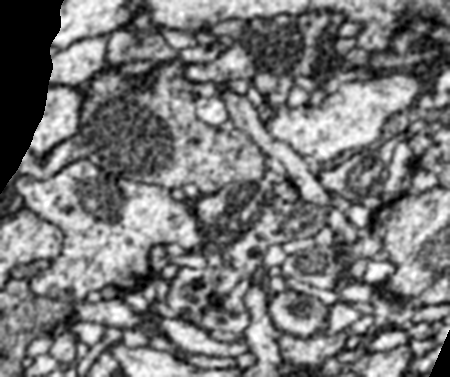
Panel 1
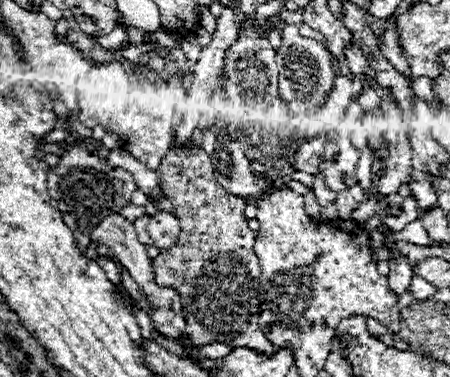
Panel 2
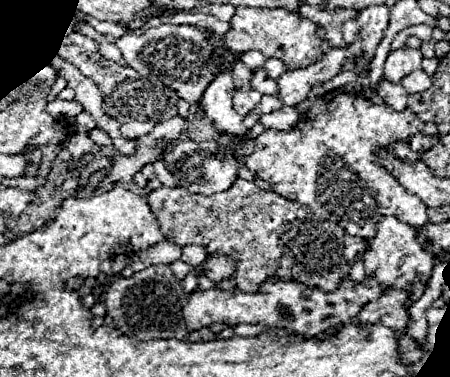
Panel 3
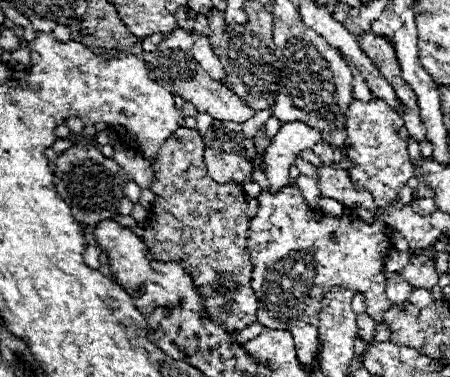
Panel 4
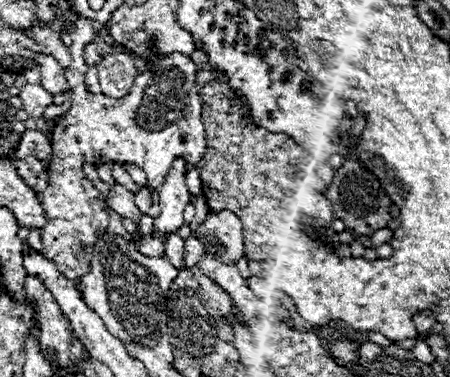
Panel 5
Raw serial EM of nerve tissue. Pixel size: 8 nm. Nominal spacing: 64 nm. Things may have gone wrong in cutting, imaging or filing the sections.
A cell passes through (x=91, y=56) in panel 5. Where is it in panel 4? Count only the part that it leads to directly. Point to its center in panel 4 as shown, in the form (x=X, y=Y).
(x=367, y=325)

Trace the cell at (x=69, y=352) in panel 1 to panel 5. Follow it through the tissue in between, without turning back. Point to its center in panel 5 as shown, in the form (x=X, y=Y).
(x=35, y=98)

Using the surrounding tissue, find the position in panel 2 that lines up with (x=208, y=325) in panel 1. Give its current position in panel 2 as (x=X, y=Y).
(x=362, y=149)

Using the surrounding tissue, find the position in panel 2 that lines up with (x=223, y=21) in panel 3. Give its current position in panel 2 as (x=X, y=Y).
(x=360, y=97)

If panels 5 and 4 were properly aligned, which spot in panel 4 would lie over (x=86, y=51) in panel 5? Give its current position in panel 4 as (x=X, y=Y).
(x=369, y=326)

